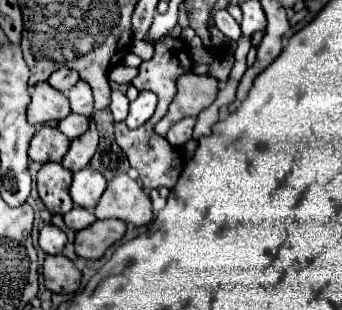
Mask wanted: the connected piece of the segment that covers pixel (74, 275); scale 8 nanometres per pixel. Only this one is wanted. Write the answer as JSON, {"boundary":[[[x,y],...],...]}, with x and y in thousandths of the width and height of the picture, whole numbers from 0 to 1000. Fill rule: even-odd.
{"boundary":[[[137,823],[126,894],[132,926],[155,945],[219,945],[237,919],[237,874],[190,823]]]}

